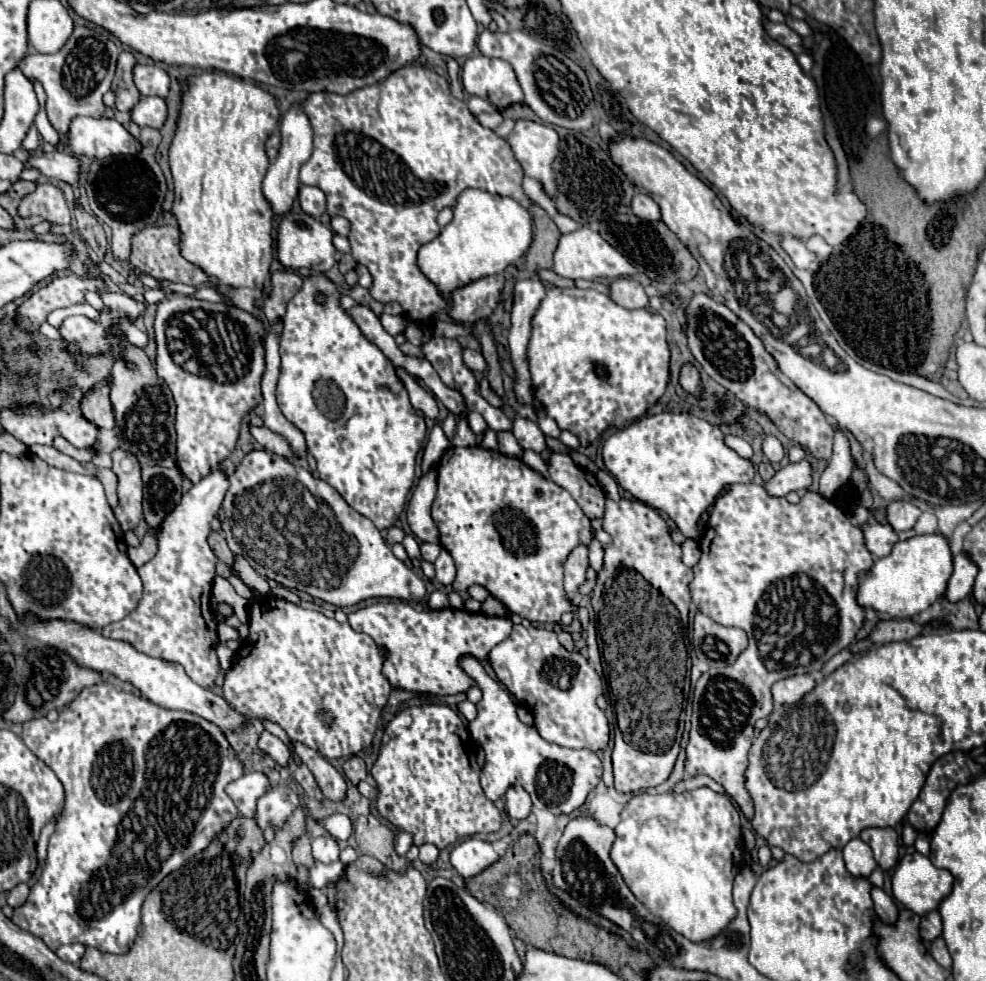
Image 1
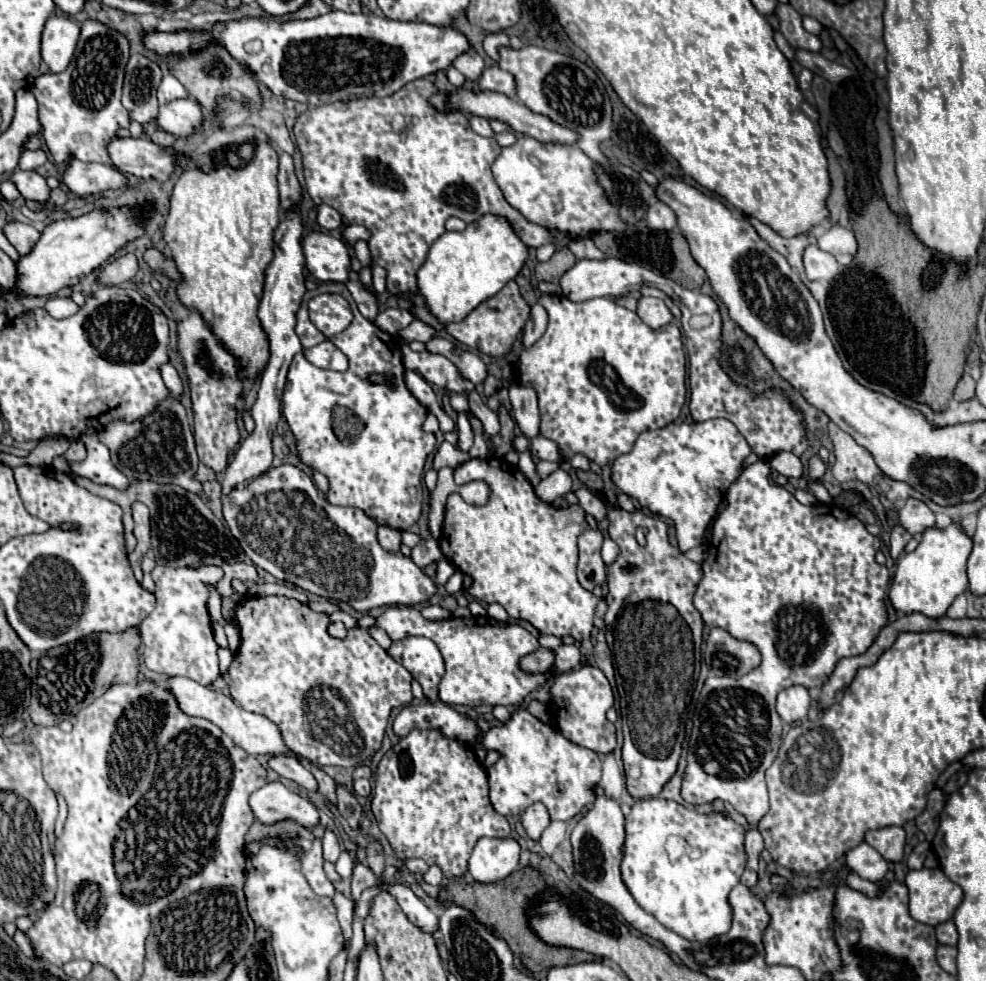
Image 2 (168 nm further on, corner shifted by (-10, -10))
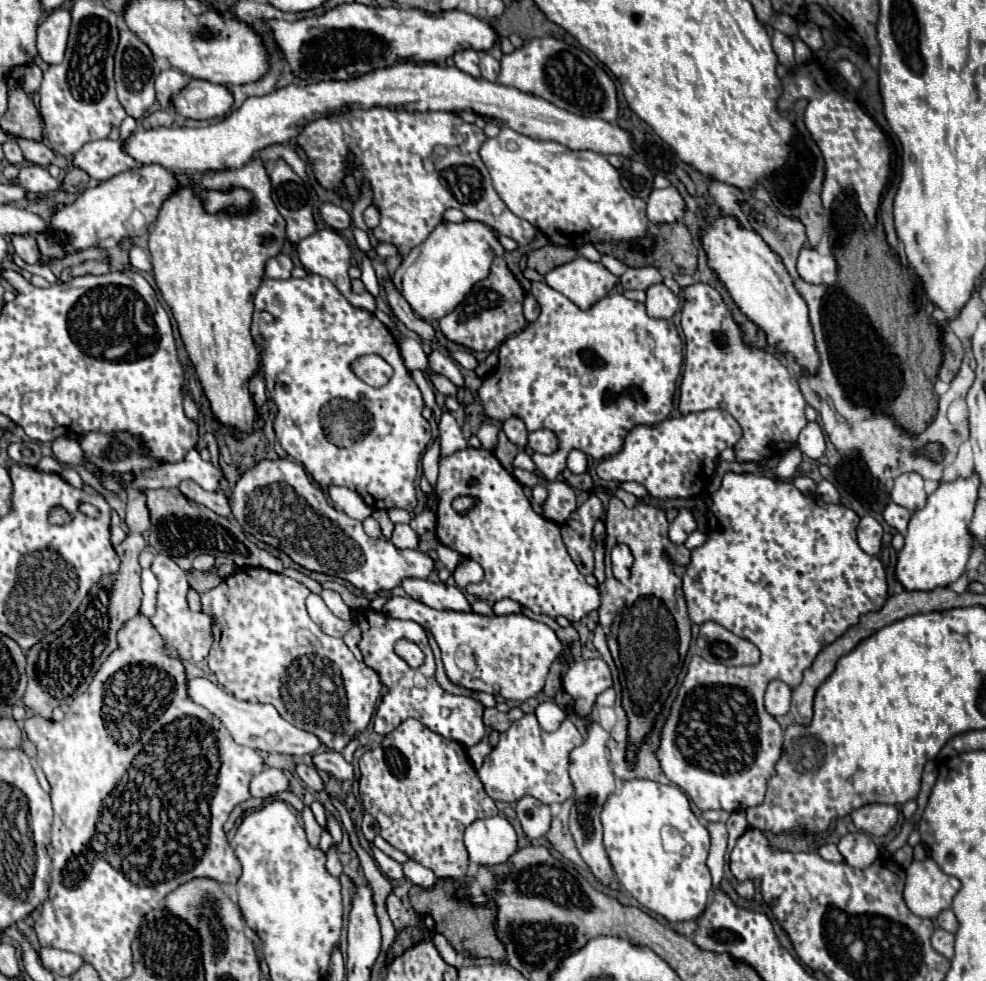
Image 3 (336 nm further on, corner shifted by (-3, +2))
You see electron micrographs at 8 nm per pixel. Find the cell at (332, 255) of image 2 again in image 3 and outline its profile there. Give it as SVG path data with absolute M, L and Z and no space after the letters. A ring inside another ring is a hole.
M331 229L315 231L313 235L309 235L309 237L305 237L303 241L299 241L297 251L299 251L299 261L303 263L303 267L305 267L307 271L311 271L311 273L317 273L317 275L321 275L321 277L331 279L333 285L347 297L347 301L349 301L351 305L361 307L361 309L371 311L371 313L375 311L375 299L373 299L373 297L355 295L355 293L351 291L351 279L349 279L349 275L347 275L349 265L351 265L351 263L349 263L349 261L351 261L351 249L347 247L347 243L343 241L341 235L337 235L337 233L331 231Z

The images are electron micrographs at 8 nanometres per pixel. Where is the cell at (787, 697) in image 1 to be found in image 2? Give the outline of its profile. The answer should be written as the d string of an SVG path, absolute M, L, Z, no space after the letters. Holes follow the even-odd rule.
M794 685L778 693L776 711L784 723L794 723L794 721L802 721L808 717L810 705L812 705L812 697L808 689L802 685Z

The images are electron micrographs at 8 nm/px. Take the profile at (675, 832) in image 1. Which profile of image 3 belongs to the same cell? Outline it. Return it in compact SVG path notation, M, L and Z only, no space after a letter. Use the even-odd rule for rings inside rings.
M649 779L623 781L619 793L613 793L601 811L603 823L603 845L611 867L623 887L647 909L663 915L667 921L697 919L709 899L711 875L707 869L709 855L709 831L705 823L691 811L689 799L677 785L663 785Z

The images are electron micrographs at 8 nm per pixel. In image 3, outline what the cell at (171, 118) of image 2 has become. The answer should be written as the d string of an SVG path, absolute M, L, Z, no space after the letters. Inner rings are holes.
M189 79L187 87L173 99L175 113L187 119L221 117L233 107L233 95L225 85Z

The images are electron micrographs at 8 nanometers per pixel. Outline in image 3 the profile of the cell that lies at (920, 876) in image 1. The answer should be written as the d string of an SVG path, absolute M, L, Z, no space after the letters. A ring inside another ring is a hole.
M933 859L913 861L907 869L907 883L905 883L905 903L907 907L919 915L935 919L941 911L951 907L955 893L959 891L961 883L945 875Z

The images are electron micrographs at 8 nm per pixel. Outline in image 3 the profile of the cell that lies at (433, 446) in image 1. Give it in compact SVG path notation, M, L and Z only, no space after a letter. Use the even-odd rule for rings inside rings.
M423 509L423 513L419 513L417 517L413 517L409 525L411 525L411 529L417 535L423 535L427 531L433 531L435 529L435 513L431 513L429 509Z

